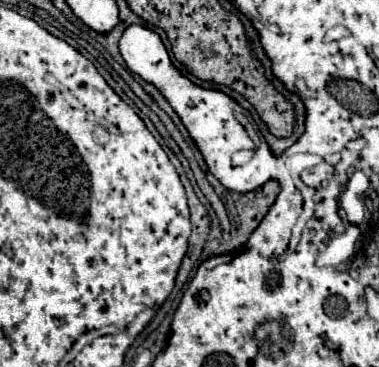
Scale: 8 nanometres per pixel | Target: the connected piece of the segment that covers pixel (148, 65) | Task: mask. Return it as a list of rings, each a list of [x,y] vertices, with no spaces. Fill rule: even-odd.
[[[130,25],[120,39],[120,55],[132,73],[140,75],[142,79],[146,79],[148,83],[158,87],[160,93],[168,99],[168,103],[178,113],[180,121],[184,123],[186,131],[194,139],[196,147],[200,149],[202,157],[206,159],[208,171],[226,189],[238,191],[238,193],[248,193],[248,191],[264,185],[270,179],[276,179],[276,181],[282,179],[282,161],[286,159],[286,153],[274,155],[270,151],[268,143],[262,141],[262,135],[251,118],[245,116],[246,120],[251,123],[249,131],[252,133],[248,134],[250,137],[246,135],[246,129],[238,129],[236,113],[244,113],[244,109],[240,109],[240,105],[226,93],[218,93],[214,89],[204,89],[196,83],[192,83],[188,77],[184,77],[180,73],[180,69],[170,61],[170,53],[164,47],[164,43],[156,31],[144,27],[144,25]],[[240,149],[254,149],[256,155],[246,165],[232,167],[230,157],[234,151],[240,151]]]

